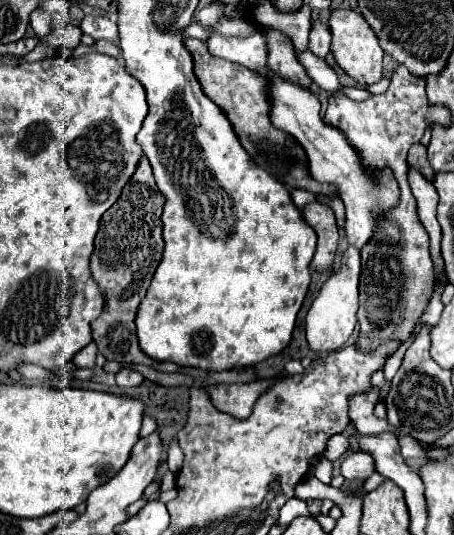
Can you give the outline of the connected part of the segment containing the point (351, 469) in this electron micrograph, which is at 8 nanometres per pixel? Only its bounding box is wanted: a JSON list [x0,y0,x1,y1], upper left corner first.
[341,452,375,480]

